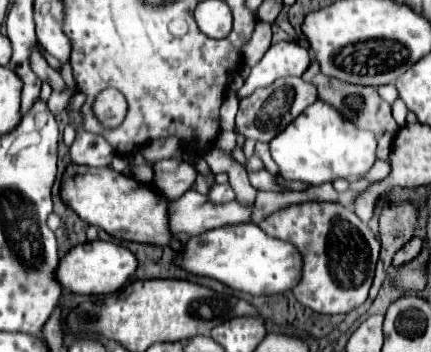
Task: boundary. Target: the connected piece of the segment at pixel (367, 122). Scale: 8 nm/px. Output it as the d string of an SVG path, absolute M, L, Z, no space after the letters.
M309 52L309 54L311 54L311 64L309 64L309 68L305 70L305 74L303 74L301 78L303 78L305 82L311 82L311 84L317 88L319 100L323 100L323 102L335 106L335 108L337 108L341 114L345 114L345 118L349 118L355 126L375 132L377 142L379 142L379 146L377 146L377 158L387 158L387 156L391 154L395 136L397 136L397 132L399 132L399 126L397 126L397 122L395 122L393 116L391 116L391 104L385 102L385 100L379 96L379 92L377 92L375 86L353 86L353 84L341 82L341 80L337 80L337 78L325 78L325 74L321 74L321 68L317 66L315 54L313 54L313 52Z

